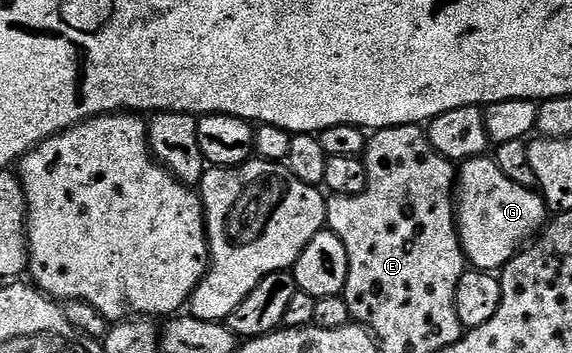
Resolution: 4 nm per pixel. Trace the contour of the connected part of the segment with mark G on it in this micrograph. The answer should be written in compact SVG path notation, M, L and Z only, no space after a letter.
M479 157L465 160L457 172L456 218L462 236L462 250L466 252L469 266L498 273L527 241L533 240L543 230L548 208L545 199L533 186L517 183L499 165L497 158Z

